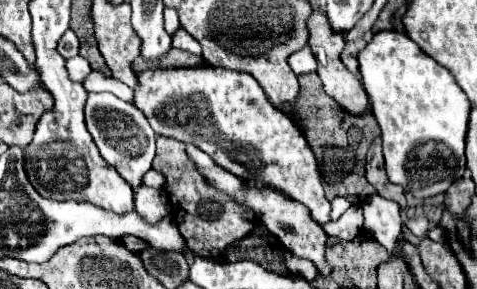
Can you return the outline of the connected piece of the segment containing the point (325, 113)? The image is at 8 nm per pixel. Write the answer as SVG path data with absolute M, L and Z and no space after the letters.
M315 72L301 74L299 84L301 100L293 104L293 110L301 116L297 126L301 128L313 154L319 160L327 198L333 200L337 196L343 196L353 206L363 206L365 200L377 192L365 178L365 154L371 142L381 134L377 120L371 116L371 110L367 110L367 114L363 116L351 116L349 112L345 112L331 96L325 94L323 84Z

